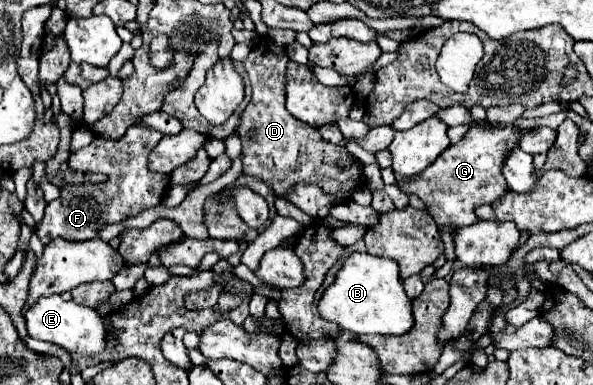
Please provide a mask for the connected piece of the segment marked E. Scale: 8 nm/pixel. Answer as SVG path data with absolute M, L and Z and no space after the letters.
M54 294L54 296L40 296L34 304L30 304L22 312L22 316L26 320L30 338L52 342L68 352L80 352L80 354L98 354L104 350L106 328L102 316L94 308L78 306L74 300L64 302L58 294Z

